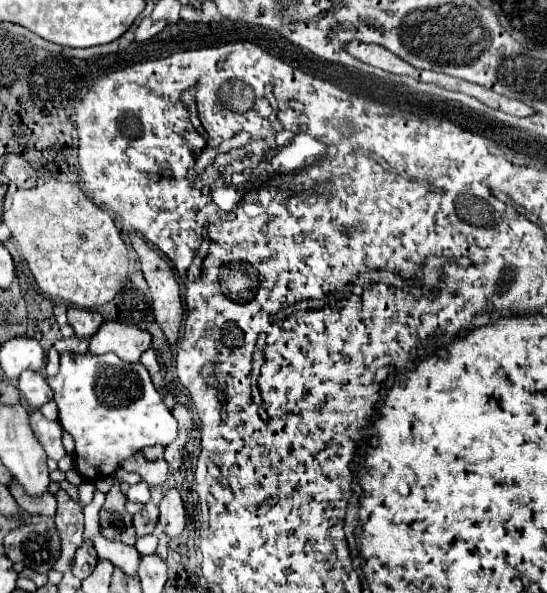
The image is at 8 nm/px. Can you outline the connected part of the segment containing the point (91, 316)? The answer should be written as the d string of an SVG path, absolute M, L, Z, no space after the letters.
M69 308L67 318L69 318L69 324L73 326L77 338L91 338L99 330L99 326L103 324L101 314L91 312L91 310L73 310L73 308Z

